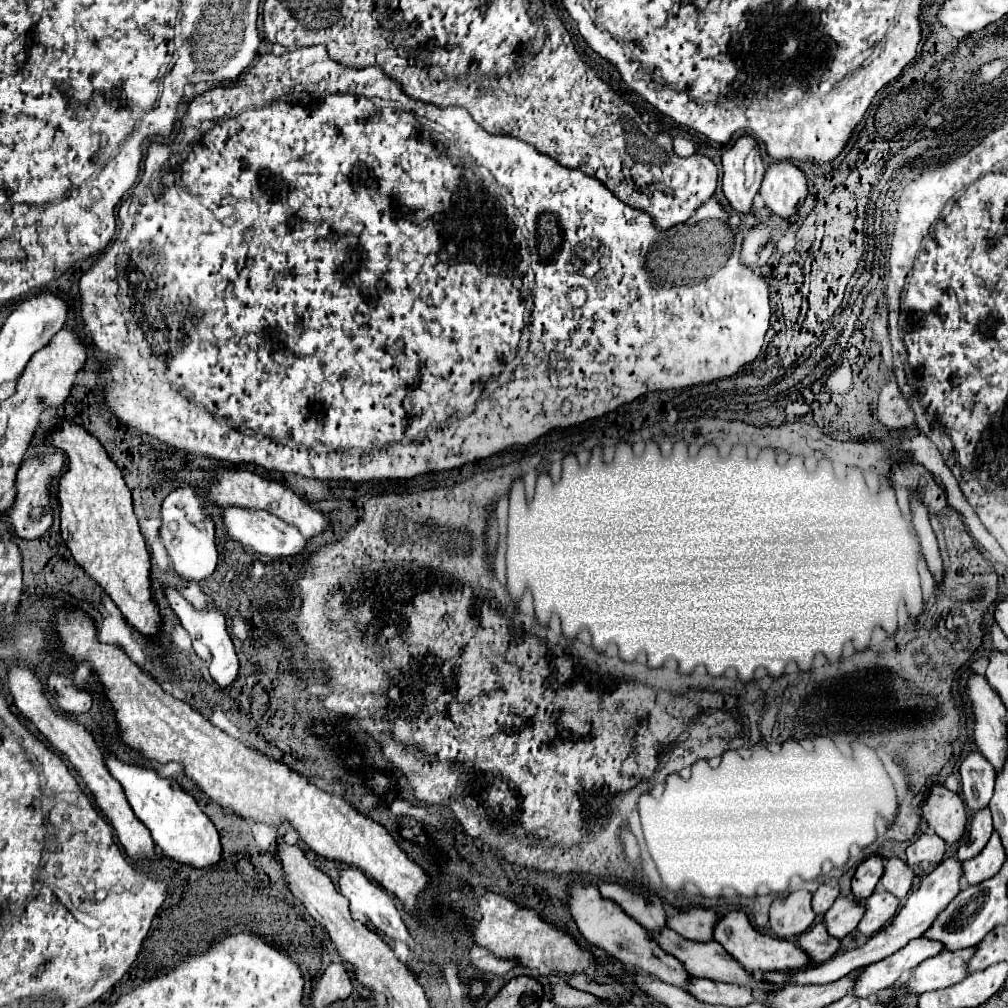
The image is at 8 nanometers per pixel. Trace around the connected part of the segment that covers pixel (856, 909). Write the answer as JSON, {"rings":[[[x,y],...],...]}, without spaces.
{"rings":[[[841,895],[835,905],[825,913],[825,925],[829,935],[843,939],[849,935],[861,921],[861,915],[865,913],[865,899],[859,901],[853,895]]]}

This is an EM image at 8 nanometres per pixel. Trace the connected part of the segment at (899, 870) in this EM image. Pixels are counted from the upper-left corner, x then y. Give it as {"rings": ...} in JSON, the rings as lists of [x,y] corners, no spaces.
{"rings":[[[891,857],[885,865],[885,873],[881,877],[881,885],[893,893],[897,899],[905,899],[909,889],[911,889],[911,883],[913,883],[913,869],[899,857]]]}

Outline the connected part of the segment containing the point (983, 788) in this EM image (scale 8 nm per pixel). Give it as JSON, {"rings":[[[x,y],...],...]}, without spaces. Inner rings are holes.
{"rings":[[[971,751],[961,761],[961,781],[965,803],[969,805],[969,809],[985,807],[993,795],[993,765],[989,765],[989,761],[981,753]]]}

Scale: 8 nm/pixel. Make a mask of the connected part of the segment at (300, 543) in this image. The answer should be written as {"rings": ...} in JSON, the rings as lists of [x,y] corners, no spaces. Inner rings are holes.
{"rings":[[[229,505],[229,507],[221,509],[221,521],[223,521],[229,537],[233,537],[235,541],[253,545],[253,549],[257,553],[267,555],[271,559],[293,557],[293,555],[301,555],[307,551],[305,549],[305,537],[293,525],[287,525],[285,521],[277,519],[275,515],[271,515],[263,509],[243,509],[243,507]]]}

